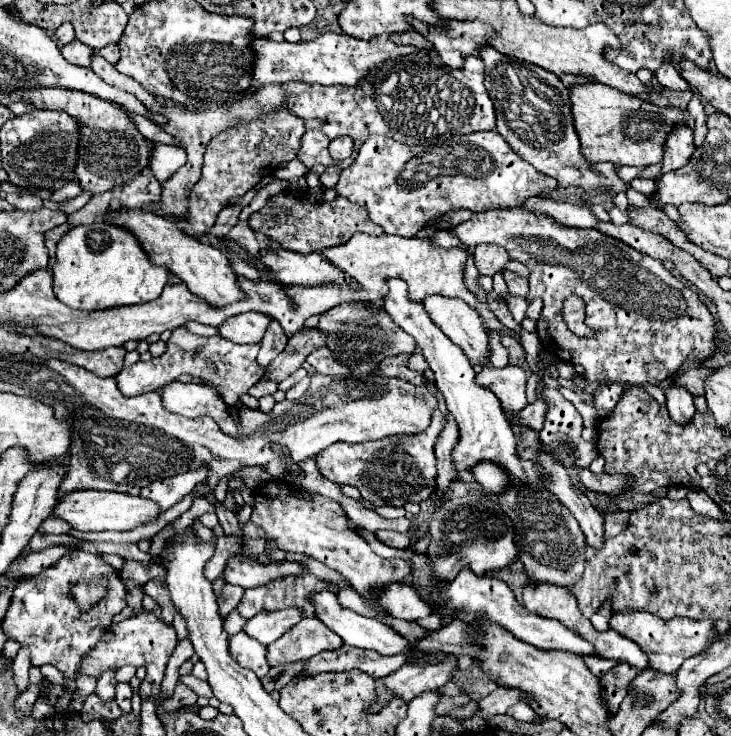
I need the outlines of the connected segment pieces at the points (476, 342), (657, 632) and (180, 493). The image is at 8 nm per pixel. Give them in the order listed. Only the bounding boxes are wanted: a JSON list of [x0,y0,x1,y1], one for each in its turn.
[[423,296,491,368],[609,612,713,672],[139,468,205,510]]

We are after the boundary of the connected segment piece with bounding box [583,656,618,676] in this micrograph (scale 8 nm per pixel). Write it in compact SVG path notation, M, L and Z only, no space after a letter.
M585 656L583 658L585 660L585 664L587 664L587 668L595 674L595 676L603 676L606 672L609 672L611 668L615 667L618 662L614 660L603 660L603 658L597 658L597 660L593 660L591 656Z

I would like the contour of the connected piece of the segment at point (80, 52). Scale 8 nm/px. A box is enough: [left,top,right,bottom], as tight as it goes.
[61,38,95,66]

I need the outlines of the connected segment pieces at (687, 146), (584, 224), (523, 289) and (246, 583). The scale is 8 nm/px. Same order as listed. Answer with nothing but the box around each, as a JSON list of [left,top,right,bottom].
[[659,124,693,174],[521,198,599,228],[503,270,529,298],[221,554,305,590]]

